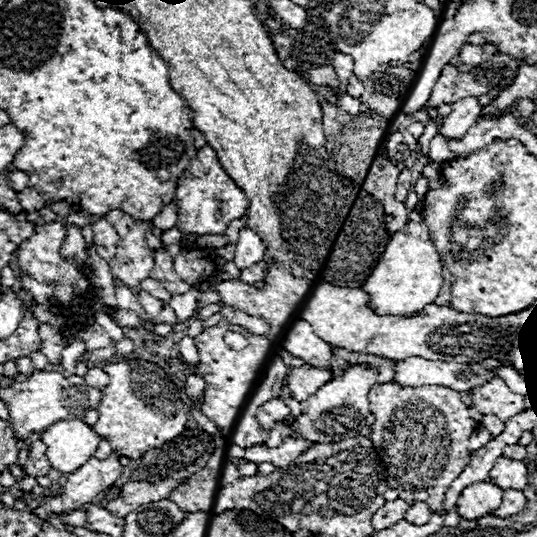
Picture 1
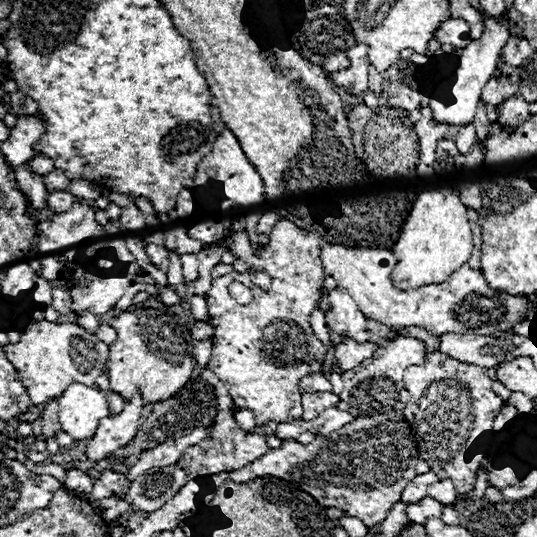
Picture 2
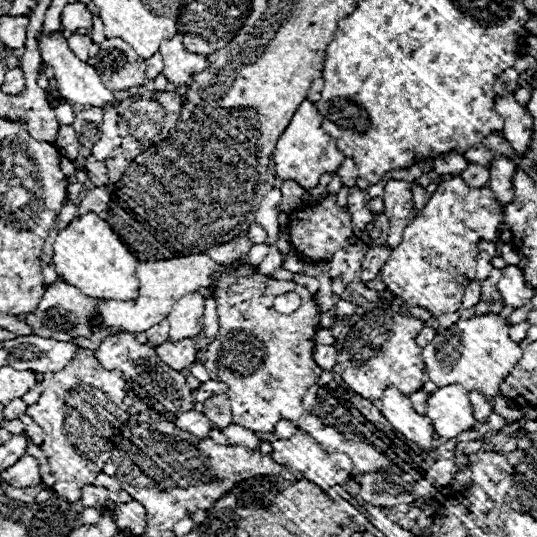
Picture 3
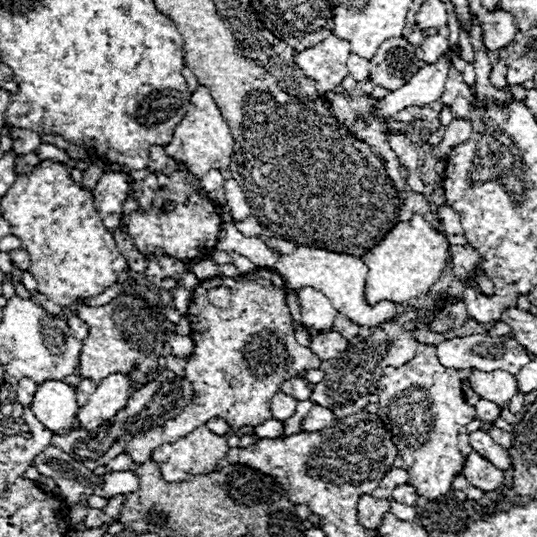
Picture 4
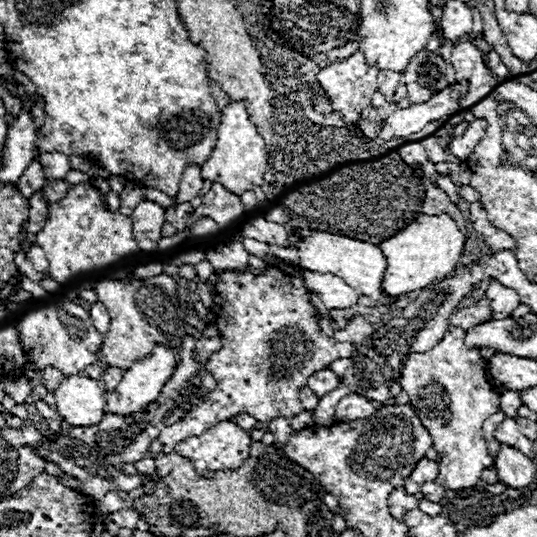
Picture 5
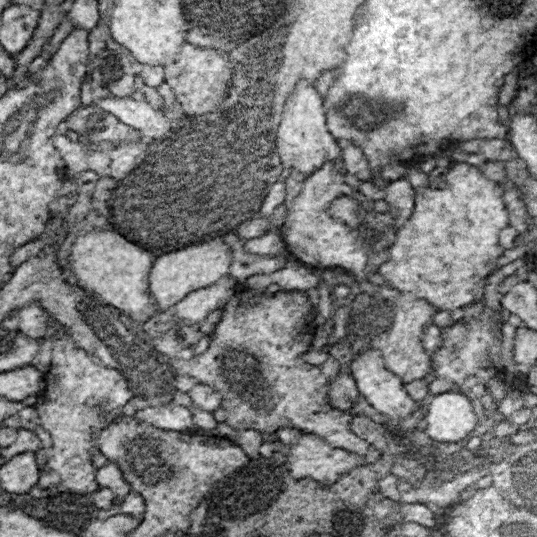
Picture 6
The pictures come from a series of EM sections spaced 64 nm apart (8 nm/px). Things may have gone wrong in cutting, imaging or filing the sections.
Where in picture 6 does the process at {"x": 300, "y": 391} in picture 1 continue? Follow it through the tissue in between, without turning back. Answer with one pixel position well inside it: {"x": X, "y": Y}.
{"x": 169, "y": 344}

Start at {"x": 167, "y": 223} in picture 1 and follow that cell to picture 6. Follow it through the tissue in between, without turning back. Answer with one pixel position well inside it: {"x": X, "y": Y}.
{"x": 355, "y": 162}

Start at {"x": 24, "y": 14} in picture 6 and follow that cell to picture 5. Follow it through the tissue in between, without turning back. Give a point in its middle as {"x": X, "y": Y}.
{"x": 523, "y": 31}

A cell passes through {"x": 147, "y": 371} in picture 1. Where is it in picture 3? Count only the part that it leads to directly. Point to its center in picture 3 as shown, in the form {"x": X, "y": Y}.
{"x": 389, "y": 357}

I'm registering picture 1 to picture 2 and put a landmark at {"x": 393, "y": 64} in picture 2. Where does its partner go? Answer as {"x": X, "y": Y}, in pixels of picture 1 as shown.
{"x": 375, "y": 78}

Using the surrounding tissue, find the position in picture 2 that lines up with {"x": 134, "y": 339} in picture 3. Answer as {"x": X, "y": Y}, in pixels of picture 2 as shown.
{"x": 395, "y": 334}

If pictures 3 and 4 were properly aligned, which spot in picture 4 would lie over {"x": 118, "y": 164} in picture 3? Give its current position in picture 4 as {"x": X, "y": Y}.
{"x": 390, "y": 162}

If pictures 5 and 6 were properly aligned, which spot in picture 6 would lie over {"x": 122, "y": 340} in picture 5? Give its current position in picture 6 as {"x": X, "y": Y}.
{"x": 407, "y": 356}

